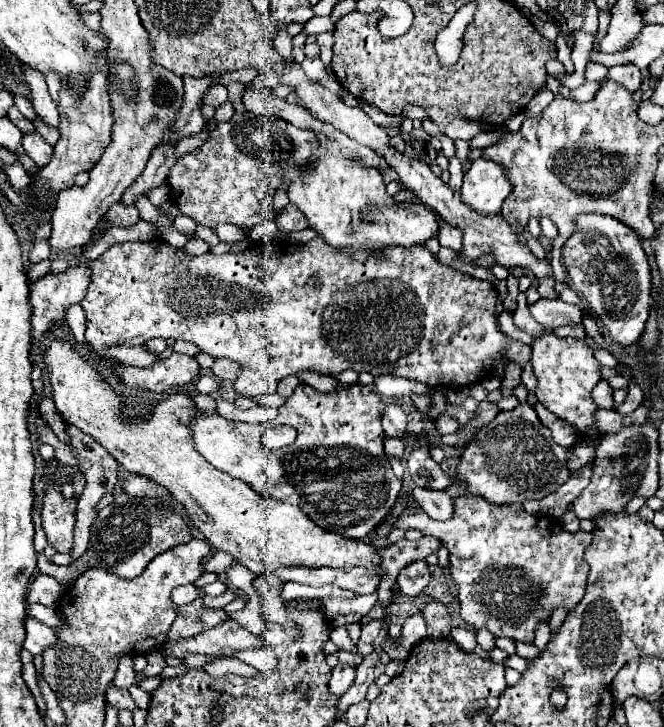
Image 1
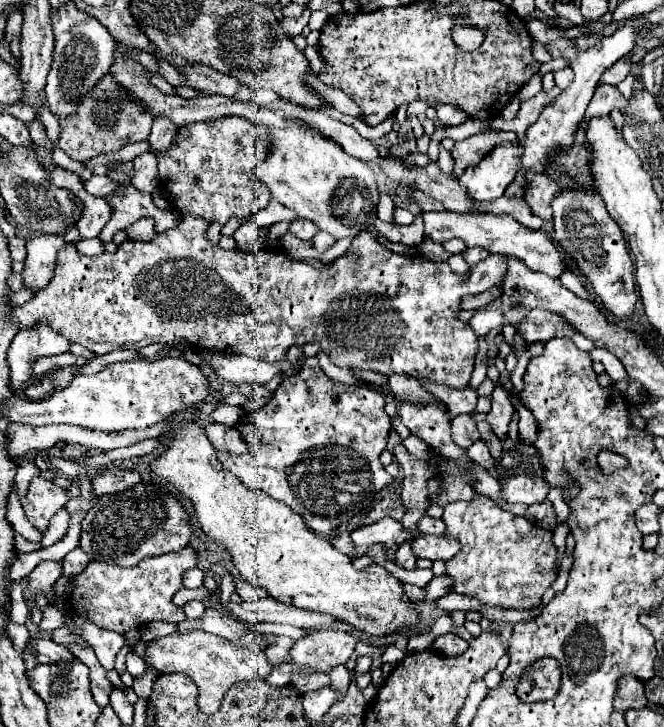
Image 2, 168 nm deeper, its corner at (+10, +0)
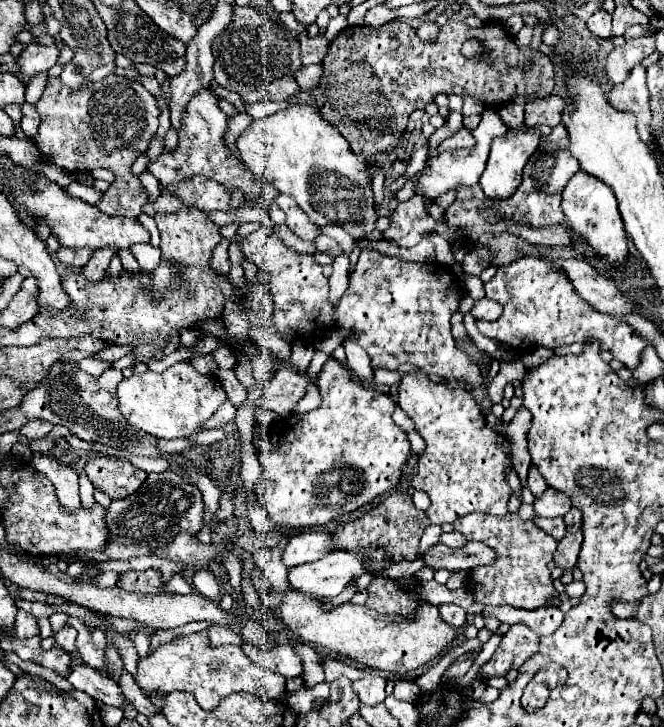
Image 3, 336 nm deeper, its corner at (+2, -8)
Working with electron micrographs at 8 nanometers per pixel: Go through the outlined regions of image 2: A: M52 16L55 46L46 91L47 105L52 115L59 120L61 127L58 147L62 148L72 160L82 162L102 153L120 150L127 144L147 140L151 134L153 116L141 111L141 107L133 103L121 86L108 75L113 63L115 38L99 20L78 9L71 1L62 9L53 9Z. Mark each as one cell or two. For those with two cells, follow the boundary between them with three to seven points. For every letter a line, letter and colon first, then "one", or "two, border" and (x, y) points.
A: two, border (107, 75), (94, 86), (87, 98), (76, 108), (74, 114), (59, 121)

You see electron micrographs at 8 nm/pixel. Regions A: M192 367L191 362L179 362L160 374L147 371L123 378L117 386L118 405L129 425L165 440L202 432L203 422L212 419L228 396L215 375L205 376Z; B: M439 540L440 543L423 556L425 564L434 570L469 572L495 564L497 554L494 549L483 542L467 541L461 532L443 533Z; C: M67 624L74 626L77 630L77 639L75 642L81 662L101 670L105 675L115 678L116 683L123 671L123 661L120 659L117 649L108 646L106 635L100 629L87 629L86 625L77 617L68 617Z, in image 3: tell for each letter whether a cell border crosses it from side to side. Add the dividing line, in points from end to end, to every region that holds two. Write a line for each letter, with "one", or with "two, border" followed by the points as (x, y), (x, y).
A: one
B: two, border (467, 541), (461, 547), (456, 548), (440, 543)
C: two, border (107, 645), (104, 648), (104, 656), (111, 675)

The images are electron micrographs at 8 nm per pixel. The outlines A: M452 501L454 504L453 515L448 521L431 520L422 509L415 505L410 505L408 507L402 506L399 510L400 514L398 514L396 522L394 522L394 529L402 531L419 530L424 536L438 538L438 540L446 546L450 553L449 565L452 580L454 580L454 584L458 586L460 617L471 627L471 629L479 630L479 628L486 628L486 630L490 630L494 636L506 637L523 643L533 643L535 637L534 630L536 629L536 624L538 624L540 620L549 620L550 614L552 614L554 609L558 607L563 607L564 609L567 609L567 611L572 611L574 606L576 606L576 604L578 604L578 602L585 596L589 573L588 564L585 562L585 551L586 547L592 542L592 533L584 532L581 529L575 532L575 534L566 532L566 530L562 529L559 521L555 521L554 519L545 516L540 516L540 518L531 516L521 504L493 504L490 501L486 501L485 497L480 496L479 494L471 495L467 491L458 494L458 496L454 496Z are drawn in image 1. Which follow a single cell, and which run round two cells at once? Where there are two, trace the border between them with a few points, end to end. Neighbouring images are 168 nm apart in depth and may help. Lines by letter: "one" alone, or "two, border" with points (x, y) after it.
A: one

